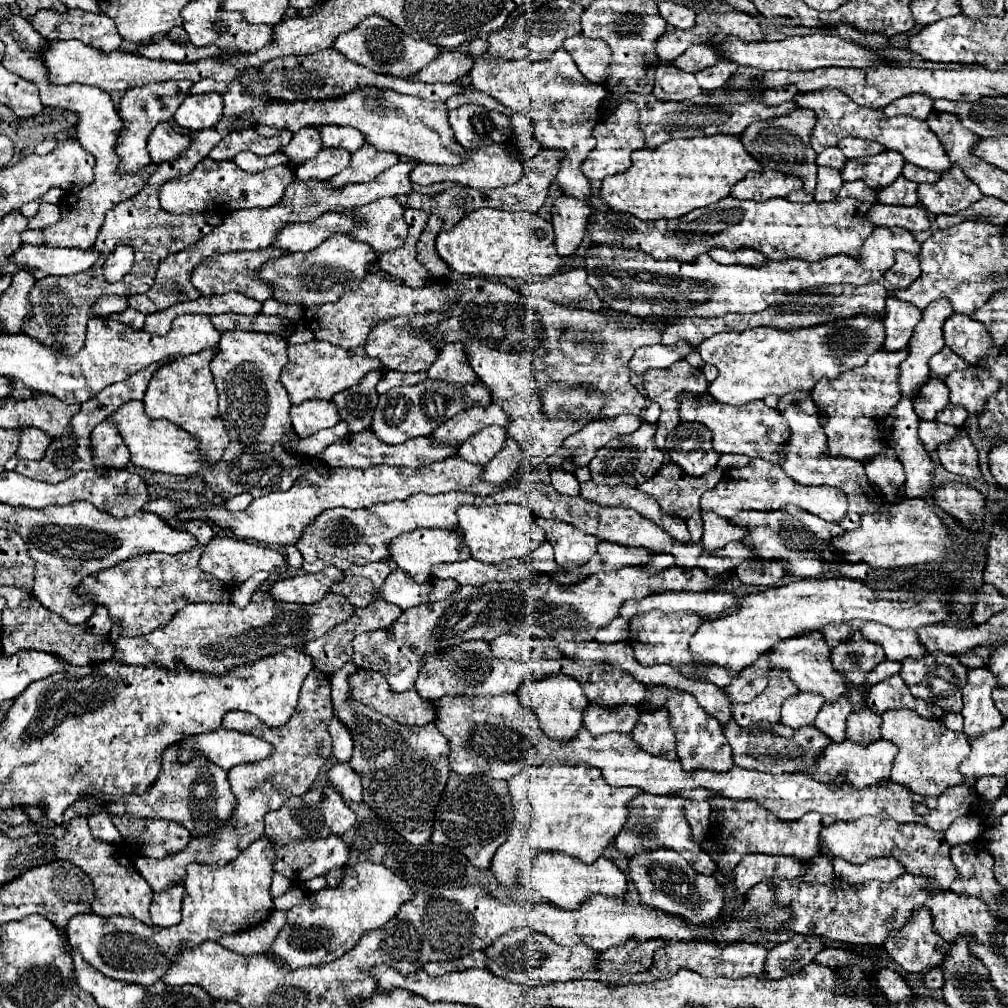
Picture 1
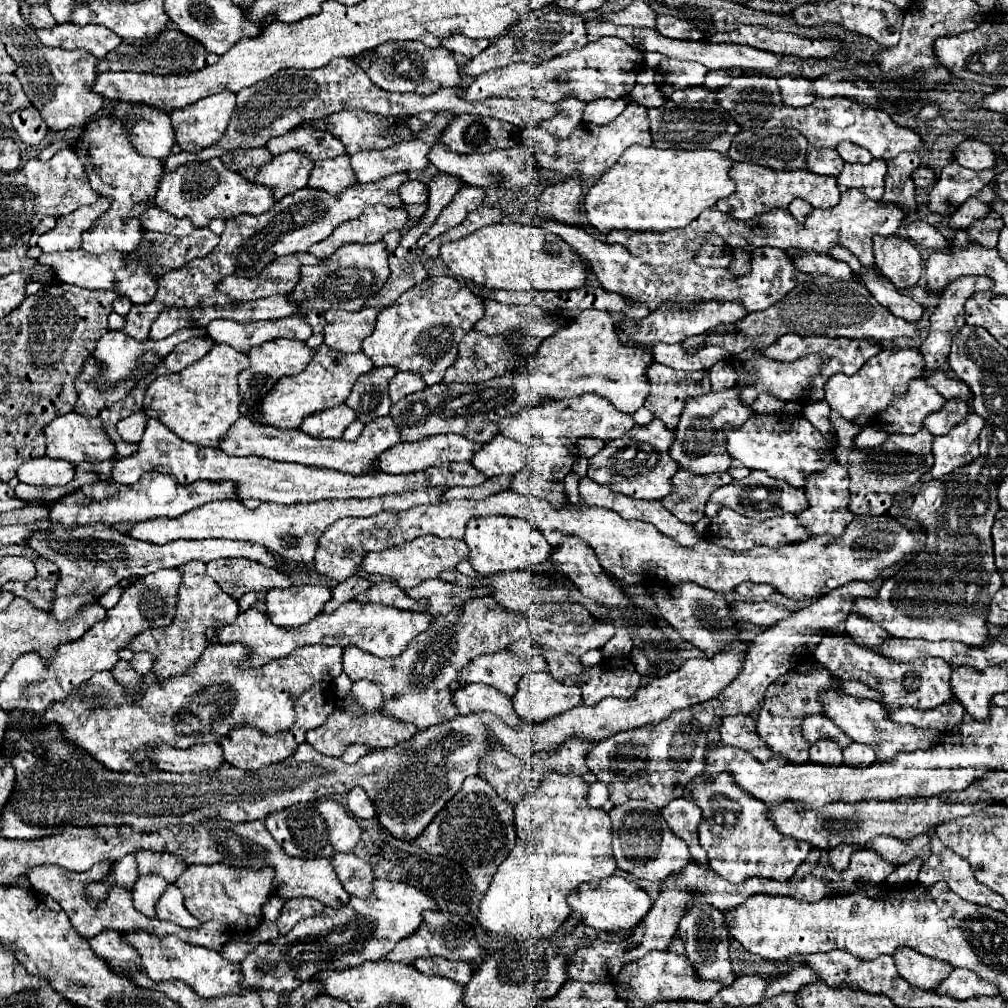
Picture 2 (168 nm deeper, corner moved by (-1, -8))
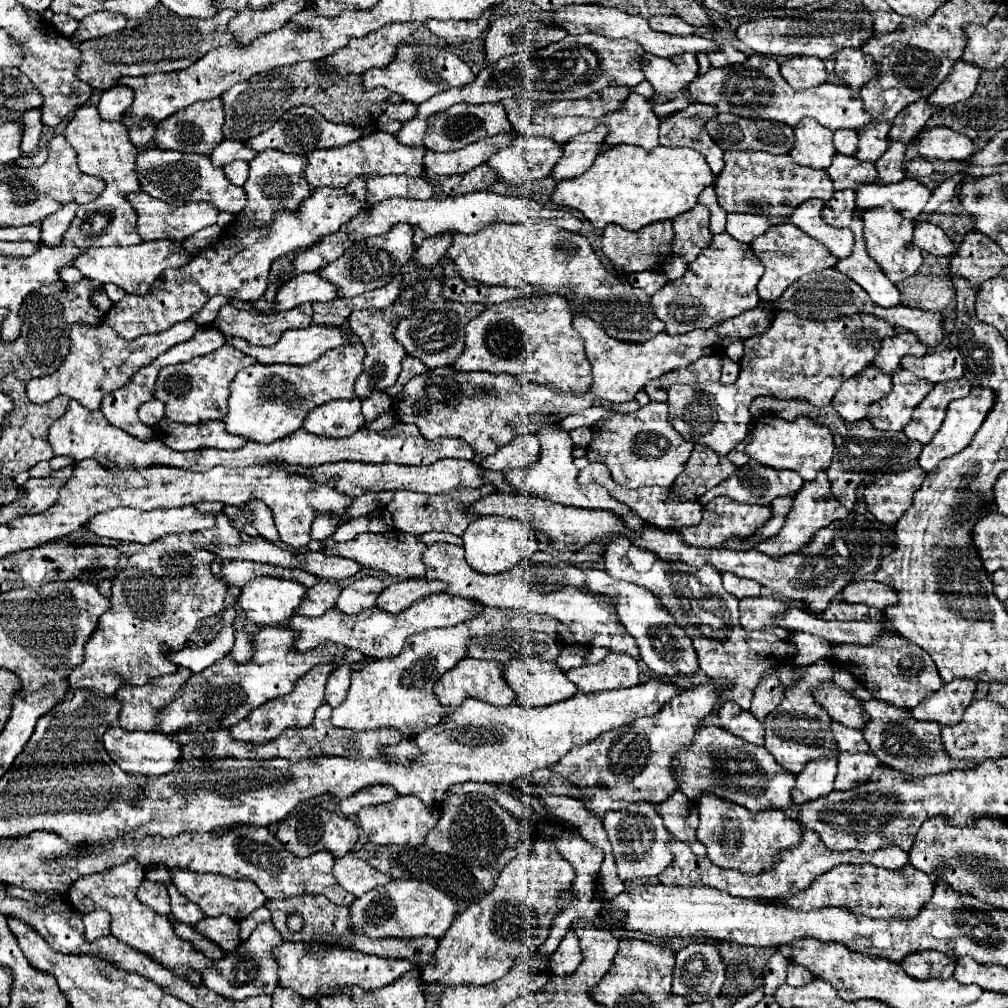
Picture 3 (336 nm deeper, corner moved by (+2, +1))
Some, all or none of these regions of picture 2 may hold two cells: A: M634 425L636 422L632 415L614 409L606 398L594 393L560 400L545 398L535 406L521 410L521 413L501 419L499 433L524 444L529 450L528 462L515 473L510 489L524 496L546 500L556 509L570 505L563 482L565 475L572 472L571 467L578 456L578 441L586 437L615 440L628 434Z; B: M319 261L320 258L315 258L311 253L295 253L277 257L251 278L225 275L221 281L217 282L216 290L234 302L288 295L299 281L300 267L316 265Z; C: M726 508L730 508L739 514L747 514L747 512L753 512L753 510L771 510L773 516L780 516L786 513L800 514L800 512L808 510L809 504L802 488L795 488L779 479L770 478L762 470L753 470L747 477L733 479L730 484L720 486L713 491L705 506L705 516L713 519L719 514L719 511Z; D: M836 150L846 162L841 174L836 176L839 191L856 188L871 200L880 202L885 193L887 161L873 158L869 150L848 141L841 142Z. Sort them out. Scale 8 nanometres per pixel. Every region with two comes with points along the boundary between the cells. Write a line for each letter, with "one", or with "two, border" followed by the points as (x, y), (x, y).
A: one
B: one
C: one
D: two, border (874, 159), (866, 163), (846, 163)

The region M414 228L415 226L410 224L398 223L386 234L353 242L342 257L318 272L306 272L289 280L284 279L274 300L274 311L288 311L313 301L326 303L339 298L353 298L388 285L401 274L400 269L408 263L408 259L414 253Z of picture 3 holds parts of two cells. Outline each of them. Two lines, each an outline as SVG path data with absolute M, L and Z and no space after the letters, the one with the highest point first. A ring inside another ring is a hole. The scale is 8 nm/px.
M398 223L386 234L353 242L351 248L347 249L342 257L320 269L318 274L338 287L339 298L353 298L367 291L384 287L401 274L400 269L412 257L415 249L414 239L412 239L414 228L415 226L410 224Z
M306 272L284 279L274 300L274 311L288 311L305 303L326 303L335 299L339 299L338 287L320 277L318 272Z

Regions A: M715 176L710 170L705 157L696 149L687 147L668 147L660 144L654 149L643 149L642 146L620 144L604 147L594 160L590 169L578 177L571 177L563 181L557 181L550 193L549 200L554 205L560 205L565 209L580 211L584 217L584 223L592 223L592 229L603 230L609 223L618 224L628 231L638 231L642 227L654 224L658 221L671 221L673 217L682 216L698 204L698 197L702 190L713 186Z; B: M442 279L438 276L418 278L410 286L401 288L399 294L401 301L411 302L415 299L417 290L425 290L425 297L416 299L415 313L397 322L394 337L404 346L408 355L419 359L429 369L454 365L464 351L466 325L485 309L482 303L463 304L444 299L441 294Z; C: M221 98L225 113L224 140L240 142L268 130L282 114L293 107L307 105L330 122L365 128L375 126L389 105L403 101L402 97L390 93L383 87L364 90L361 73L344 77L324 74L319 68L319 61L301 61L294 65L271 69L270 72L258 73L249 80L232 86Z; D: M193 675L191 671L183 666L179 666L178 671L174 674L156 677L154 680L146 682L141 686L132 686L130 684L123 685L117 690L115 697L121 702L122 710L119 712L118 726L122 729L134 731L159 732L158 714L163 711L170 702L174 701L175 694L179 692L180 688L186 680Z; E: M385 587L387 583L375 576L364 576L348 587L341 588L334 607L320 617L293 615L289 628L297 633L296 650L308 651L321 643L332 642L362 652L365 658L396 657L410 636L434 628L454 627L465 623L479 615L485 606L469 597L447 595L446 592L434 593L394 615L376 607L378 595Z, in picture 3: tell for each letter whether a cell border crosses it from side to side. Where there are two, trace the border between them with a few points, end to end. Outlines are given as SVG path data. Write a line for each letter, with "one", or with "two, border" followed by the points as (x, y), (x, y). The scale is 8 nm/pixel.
A: one
B: one
C: one
D: one
E: two, border (334, 607), (336, 606), (345, 614), (356, 614), (365, 608), (375, 607)

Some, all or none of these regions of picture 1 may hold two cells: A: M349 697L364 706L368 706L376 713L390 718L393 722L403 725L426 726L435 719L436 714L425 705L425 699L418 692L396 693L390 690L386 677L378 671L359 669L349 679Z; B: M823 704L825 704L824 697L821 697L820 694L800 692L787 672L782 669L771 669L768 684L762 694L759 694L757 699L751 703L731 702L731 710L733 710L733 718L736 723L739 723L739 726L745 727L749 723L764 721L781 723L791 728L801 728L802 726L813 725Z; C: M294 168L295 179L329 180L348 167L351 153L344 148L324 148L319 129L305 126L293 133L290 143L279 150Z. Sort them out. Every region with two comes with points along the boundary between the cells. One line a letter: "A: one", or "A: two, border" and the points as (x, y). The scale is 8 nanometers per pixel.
A: one
B: two, border (799, 692), (788, 697), (782, 703), (780, 709), (781, 722)
C: two, border (322, 146), (313, 157), (294, 168)

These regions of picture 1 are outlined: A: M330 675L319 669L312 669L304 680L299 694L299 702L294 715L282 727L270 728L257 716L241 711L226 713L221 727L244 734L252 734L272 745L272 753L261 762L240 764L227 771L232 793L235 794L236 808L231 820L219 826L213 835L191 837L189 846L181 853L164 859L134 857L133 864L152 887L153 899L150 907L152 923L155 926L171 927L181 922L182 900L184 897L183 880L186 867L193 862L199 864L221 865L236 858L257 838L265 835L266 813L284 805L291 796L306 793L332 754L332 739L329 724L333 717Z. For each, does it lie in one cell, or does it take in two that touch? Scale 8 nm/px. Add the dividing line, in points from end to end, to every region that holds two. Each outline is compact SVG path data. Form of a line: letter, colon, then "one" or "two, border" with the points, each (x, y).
A: two, border (182, 883), (174, 882), (164, 889), (153, 891)

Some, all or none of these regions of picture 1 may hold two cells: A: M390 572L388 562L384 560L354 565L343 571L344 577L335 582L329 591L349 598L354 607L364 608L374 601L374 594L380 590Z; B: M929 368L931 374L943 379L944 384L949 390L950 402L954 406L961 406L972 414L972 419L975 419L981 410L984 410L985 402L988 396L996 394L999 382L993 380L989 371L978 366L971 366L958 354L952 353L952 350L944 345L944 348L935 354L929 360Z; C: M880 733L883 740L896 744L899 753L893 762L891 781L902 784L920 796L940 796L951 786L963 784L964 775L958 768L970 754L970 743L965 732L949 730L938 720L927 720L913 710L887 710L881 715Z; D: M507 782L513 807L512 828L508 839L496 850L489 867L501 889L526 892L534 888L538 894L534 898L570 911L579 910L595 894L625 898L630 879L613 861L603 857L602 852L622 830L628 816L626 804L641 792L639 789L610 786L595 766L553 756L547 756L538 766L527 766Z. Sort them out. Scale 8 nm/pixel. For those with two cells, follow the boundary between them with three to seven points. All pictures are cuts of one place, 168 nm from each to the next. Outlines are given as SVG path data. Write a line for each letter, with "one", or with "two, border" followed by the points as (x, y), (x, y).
A: one
B: two, border (970, 366), (953, 370), (943, 379)
C: one
D: two, border (602, 857), (588, 863), (565, 853), (543, 852), (522, 876), (531, 888)

